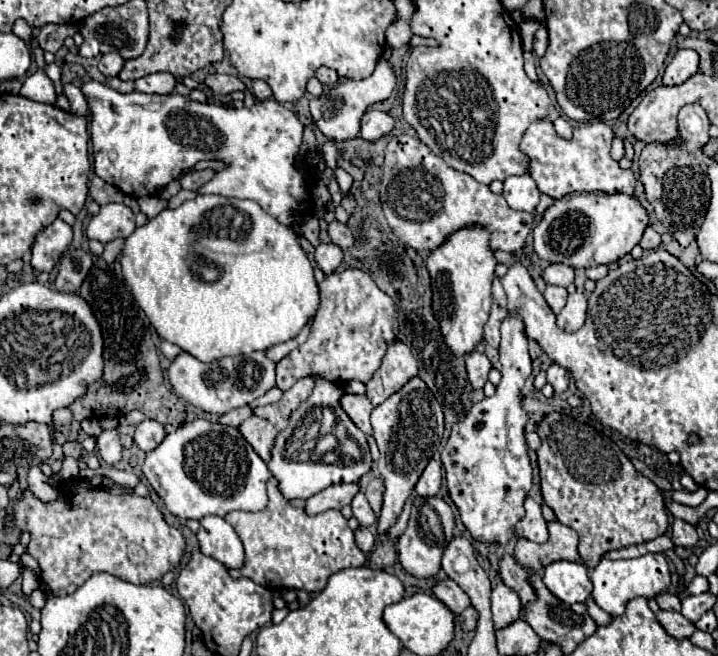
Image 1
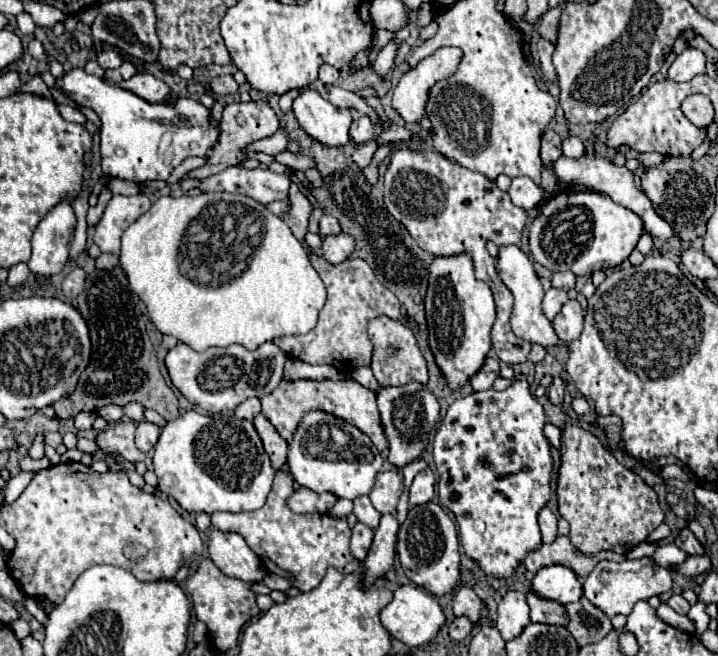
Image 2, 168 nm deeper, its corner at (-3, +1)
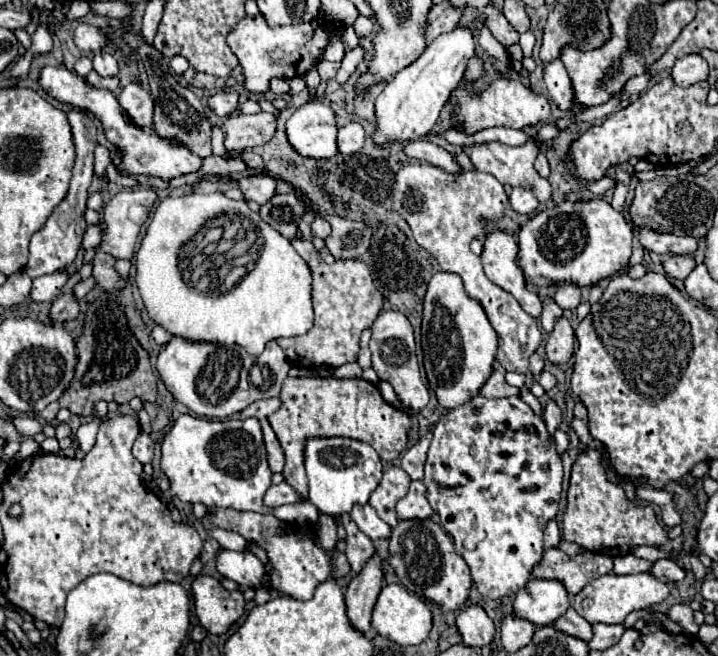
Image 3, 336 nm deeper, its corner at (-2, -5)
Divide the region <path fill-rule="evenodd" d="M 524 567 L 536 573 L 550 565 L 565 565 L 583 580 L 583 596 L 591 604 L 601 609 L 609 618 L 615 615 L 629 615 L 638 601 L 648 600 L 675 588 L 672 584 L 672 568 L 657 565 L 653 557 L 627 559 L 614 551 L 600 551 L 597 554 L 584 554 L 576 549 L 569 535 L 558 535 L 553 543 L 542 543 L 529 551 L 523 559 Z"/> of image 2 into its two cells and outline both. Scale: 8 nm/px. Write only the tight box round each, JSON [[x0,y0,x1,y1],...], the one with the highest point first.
[[522,535,625,580],[583,557,675,618]]

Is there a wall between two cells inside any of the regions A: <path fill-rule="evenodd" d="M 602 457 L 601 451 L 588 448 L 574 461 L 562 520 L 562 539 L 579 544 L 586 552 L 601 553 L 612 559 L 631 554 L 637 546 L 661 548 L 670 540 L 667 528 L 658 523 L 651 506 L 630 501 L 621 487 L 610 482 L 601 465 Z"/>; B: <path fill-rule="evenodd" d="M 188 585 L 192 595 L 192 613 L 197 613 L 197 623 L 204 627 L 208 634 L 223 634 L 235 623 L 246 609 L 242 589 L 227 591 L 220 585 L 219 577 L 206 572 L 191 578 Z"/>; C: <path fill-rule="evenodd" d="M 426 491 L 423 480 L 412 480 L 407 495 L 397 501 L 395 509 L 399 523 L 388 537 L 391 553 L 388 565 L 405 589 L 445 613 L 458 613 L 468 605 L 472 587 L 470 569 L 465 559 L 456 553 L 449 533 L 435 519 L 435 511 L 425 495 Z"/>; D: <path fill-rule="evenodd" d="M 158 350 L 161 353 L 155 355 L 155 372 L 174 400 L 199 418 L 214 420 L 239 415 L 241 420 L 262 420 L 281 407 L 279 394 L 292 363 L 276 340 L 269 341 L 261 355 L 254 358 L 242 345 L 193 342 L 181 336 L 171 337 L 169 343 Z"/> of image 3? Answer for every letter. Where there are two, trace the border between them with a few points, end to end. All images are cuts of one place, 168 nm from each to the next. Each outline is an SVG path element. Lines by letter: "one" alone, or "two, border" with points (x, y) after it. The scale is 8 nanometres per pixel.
A: one
B: one
C: two, border (434, 518), (413, 518), (399, 521)
D: two, border (278, 396), (254, 400), (239, 414)

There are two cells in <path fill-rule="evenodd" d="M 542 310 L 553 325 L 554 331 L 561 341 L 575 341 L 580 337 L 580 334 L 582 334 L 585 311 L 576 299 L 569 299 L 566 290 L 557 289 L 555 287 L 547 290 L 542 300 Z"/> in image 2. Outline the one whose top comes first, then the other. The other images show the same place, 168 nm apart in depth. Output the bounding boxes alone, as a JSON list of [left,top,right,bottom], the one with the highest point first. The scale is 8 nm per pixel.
[[542,287,569,322],[551,299,585,341]]

